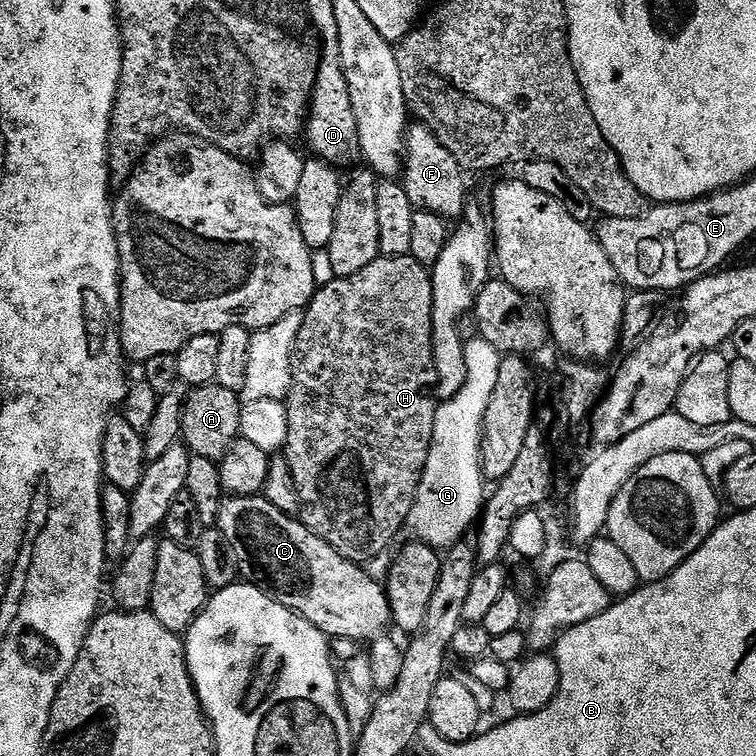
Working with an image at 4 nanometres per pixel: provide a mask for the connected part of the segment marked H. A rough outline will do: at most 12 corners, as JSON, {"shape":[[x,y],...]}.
{"shape":[[432,274],[303,309],[299,519],[347,560],[408,522],[434,434]]}

